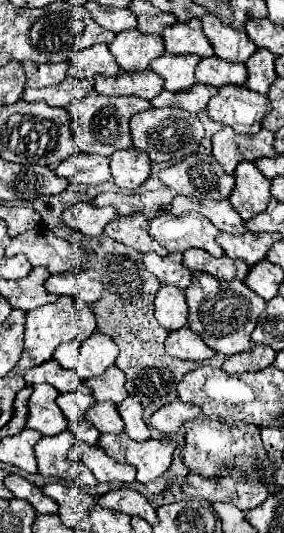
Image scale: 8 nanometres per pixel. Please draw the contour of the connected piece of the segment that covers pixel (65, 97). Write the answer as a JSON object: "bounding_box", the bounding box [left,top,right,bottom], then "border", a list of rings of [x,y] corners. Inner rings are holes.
{"bounding_box":[22,78,92,108],"border":[[[66,78],[64,82],[48,88],[26,88],[22,100],[26,102],[46,102],[48,106],[58,106],[58,108],[68,108],[72,100],[82,100],[88,96],[92,90],[90,80],[78,80],[78,78]]]}

